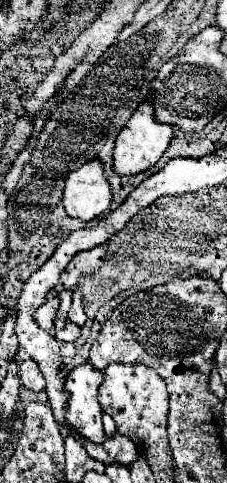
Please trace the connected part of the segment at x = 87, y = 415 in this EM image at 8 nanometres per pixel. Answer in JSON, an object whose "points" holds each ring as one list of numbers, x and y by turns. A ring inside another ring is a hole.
{"points":[[90,363,74,367,66,377,66,391,70,393,66,423,92,443,104,441,102,409,98,403,98,387,102,383,102,371,92,369]]}

